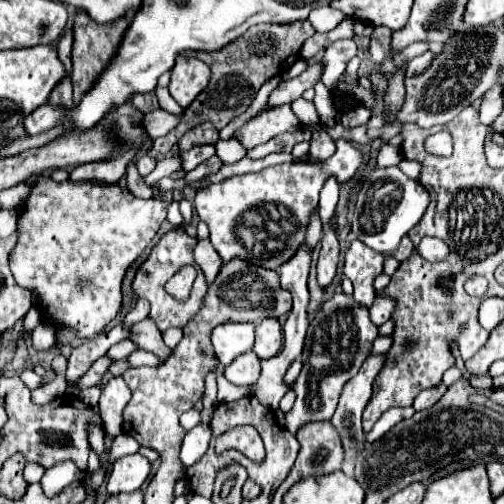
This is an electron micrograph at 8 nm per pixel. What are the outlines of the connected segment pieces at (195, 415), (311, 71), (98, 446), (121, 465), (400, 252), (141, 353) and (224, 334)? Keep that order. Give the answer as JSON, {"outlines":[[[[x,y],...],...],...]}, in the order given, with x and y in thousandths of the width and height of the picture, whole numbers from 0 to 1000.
{"outlines":[[[[393,812],[369,815],[369,819],[357,827],[357,839],[361,839],[361,847],[365,847],[369,855],[377,855],[385,843],[397,839],[397,815],[393,815]]],[[[615,129],[611,141],[603,141],[599,149],[571,157],[571,161],[556,161],[552,173],[536,185],[528,212],[556,212],[556,208],[575,208],[583,196],[599,192],[599,185],[615,173],[623,173],[623,165],[635,157],[639,149],[639,129]]],[[[183,843],[183,847],[175,847],[175,875],[179,875],[179,883],[190,891],[190,899],[194,903],[202,903],[206,899],[206,859],[202,859],[202,847],[194,847],[194,843]]],[[[278,899],[266,903],[250,903],[242,911],[234,911],[222,927],[222,938],[214,946],[214,978],[230,982],[230,978],[266,978],[282,966],[282,958],[294,950],[298,942],[298,915],[290,907],[282,907]]],[[[806,466],[798,472],[794,490],[782,502],[780,510],[792,516],[794,520],[800,520],[812,512],[819,496],[819,482],[815,480],[813,472]]],[[[286,692],[266,696],[266,700],[254,708],[254,716],[258,716],[262,728],[278,728],[278,724],[302,724],[302,728],[313,728],[313,724],[321,720],[306,700],[286,696]]],[[[440,641],[421,657],[421,685],[437,728],[448,728],[472,704],[504,685],[504,641]]]]}

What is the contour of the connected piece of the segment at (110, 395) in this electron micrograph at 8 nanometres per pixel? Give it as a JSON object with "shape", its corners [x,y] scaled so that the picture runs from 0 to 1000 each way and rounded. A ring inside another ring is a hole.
{"shape":[[[242,748],[218,752],[214,764],[202,772],[198,827],[206,835],[206,851],[218,867],[230,867],[242,859],[242,815],[254,804],[260,788],[262,778]]]}

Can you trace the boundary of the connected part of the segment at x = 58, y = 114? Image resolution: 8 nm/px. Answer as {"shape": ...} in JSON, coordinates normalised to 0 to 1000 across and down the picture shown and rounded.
{"shape":[[[91,204],[48,232],[48,256],[56,268],[71,268],[115,248],[123,236],[127,236],[127,224],[115,212],[103,212],[99,204]]]}

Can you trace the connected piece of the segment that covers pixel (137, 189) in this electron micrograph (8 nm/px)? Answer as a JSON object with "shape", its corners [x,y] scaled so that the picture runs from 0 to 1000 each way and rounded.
{"shape":[[[262,319],[250,331],[250,355],[254,355],[254,379],[266,383],[270,391],[306,391],[310,387],[310,375],[302,367],[286,363],[286,355],[278,351],[278,343]]]}

